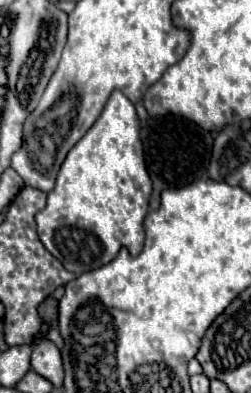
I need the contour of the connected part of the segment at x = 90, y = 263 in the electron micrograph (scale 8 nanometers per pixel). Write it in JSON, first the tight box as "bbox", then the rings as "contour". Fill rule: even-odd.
{"bbox":[35,90,151,274],"contour":[[[115,90],[97,122],[69,150],[57,174],[47,206],[35,216],[43,246],[73,274],[109,264],[121,248],[137,256],[143,248],[143,218],[147,214],[151,178],[143,160],[139,118],[135,106]]]}

